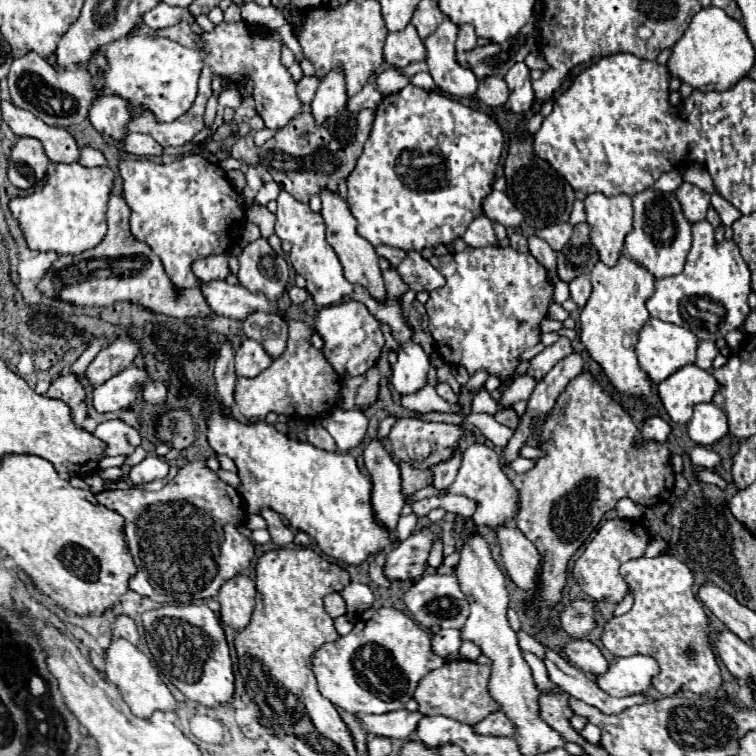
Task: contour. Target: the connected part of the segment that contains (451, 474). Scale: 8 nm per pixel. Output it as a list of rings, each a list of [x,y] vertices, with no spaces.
[[[460,450],[454,452],[454,456],[450,460],[442,462],[442,464],[436,464],[432,468],[432,474],[438,476],[438,482],[434,482],[434,486],[438,490],[446,490],[454,482],[456,474],[458,474],[458,468],[460,468]]]

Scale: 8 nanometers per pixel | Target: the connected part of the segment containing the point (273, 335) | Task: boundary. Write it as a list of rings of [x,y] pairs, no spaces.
[[[254,312],[244,320],[244,334],[258,340],[264,350],[276,358],[286,348],[286,320],[262,312]]]

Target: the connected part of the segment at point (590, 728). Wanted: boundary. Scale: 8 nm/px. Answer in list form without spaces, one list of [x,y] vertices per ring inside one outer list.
[[[588,722],[588,724],[584,726],[584,730],[580,732],[580,736],[586,738],[590,744],[598,744],[598,742],[600,742],[600,728]]]

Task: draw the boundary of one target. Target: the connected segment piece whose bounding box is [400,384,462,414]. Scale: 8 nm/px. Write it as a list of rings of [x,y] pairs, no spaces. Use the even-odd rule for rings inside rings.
[[[428,384],[426,388],[422,388],[422,392],[416,392],[414,396],[404,396],[400,400],[402,408],[406,410],[412,410],[412,412],[430,412],[430,410],[436,410],[436,412],[462,412],[462,406],[456,402],[446,402],[442,400],[436,390]]]

